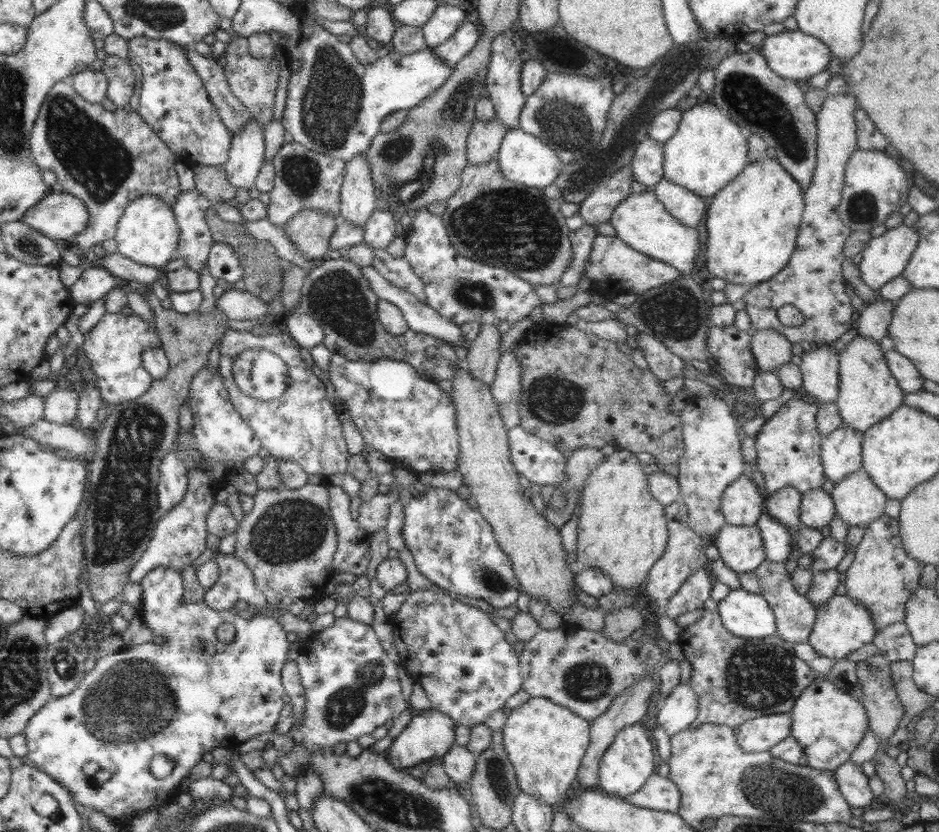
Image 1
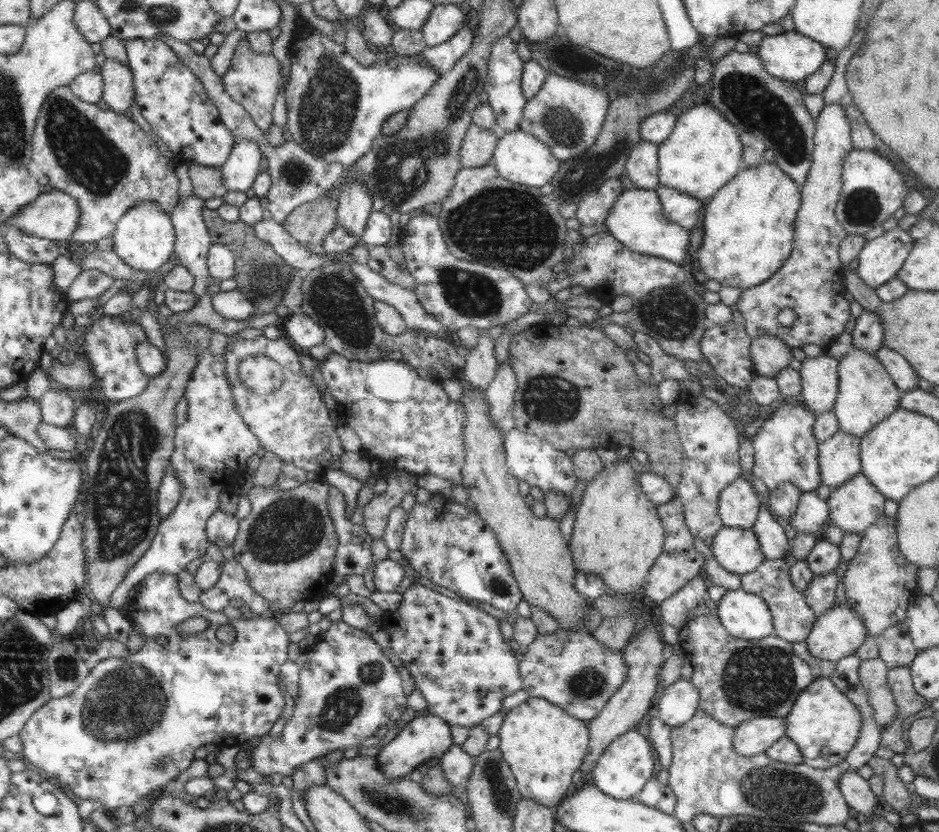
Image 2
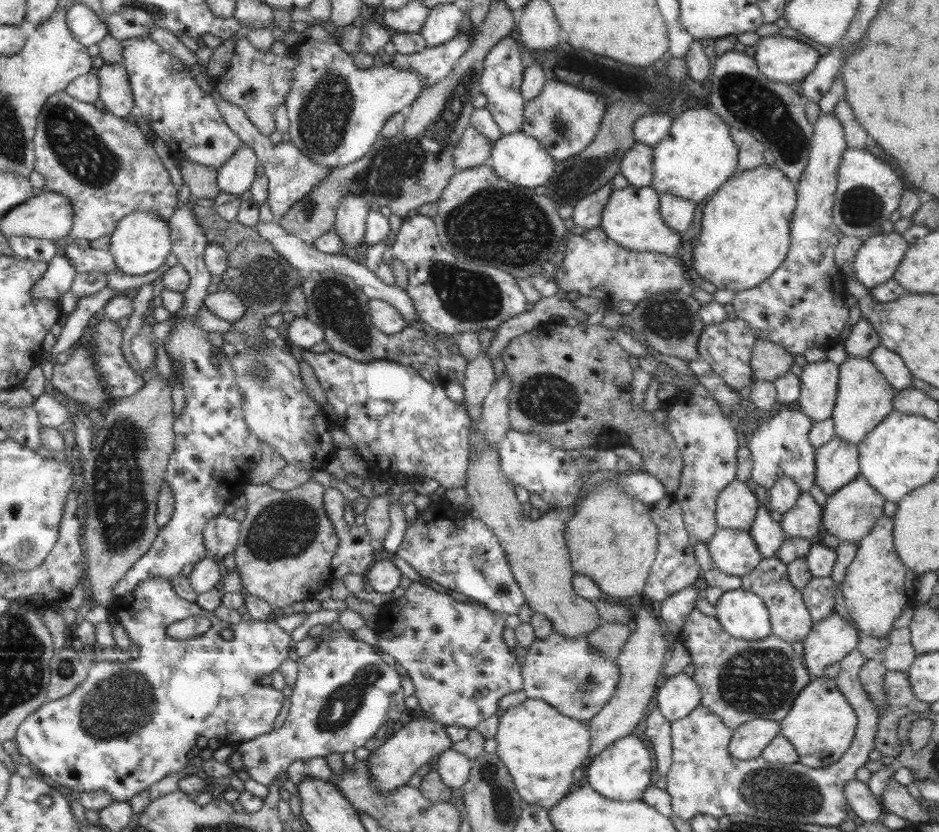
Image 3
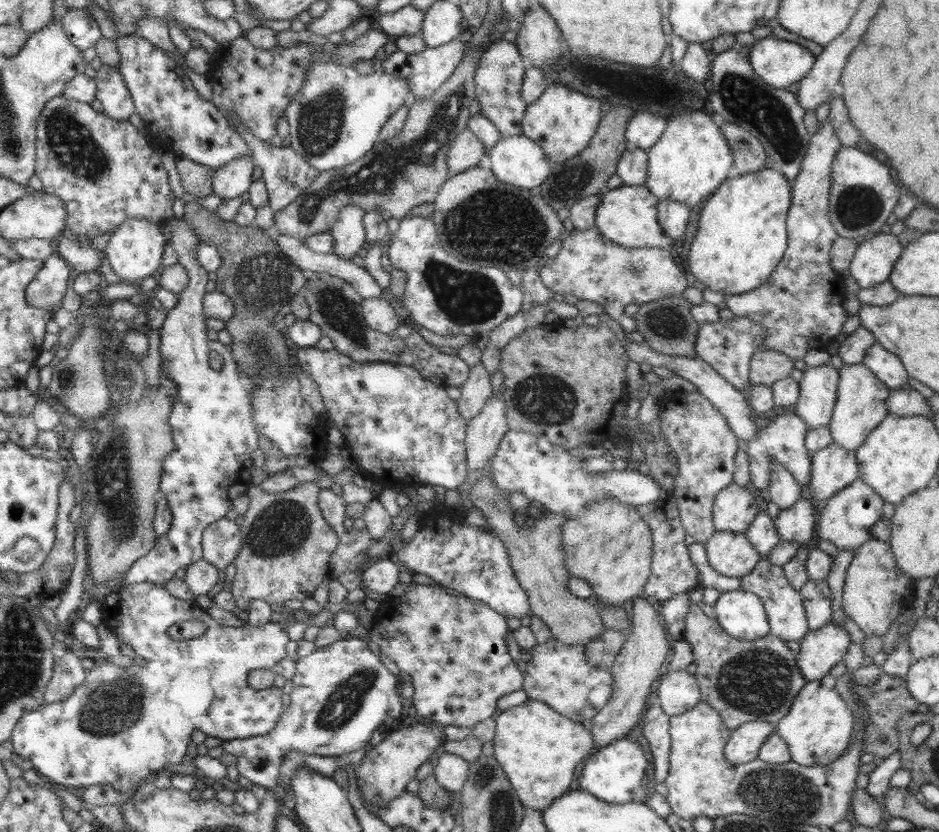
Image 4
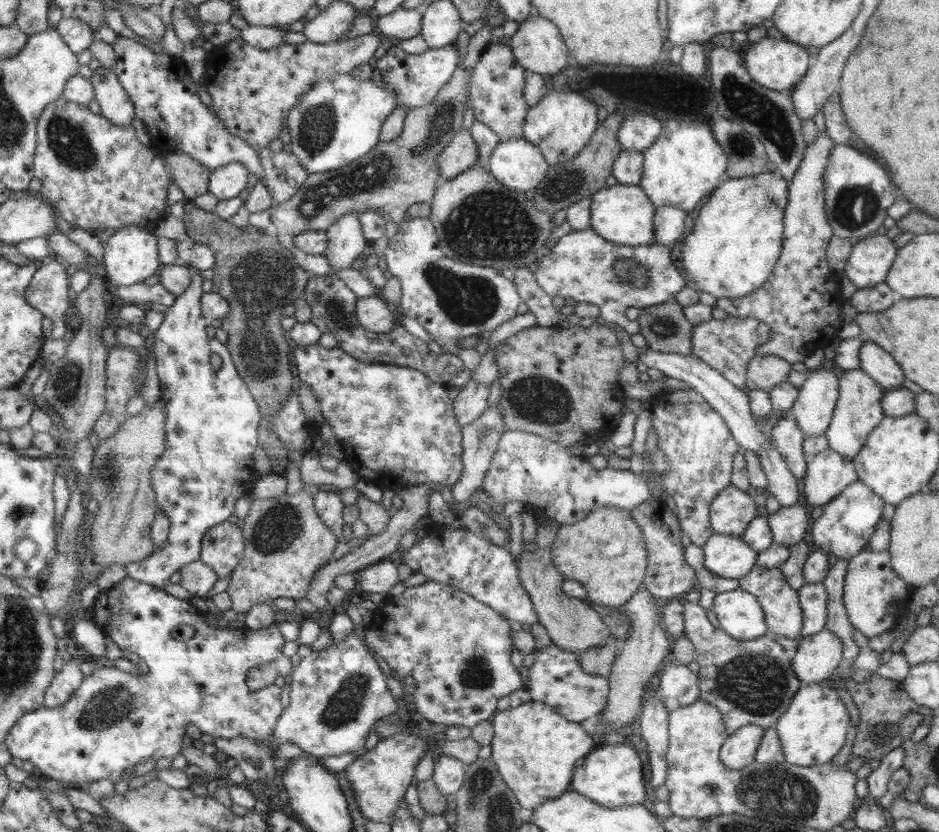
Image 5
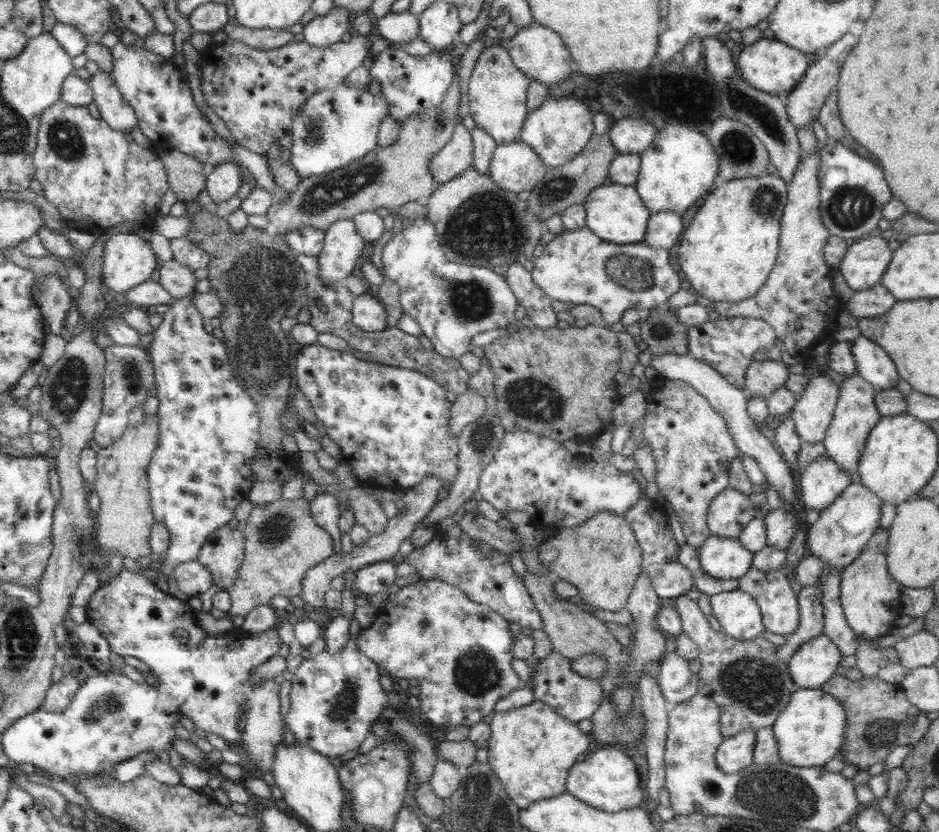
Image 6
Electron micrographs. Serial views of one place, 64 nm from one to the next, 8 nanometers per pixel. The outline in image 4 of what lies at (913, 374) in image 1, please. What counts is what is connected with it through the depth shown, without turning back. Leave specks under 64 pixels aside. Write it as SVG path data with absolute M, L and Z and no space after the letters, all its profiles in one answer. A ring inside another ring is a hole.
M877 342L866 350L862 363L890 390L901 389L908 384L910 375L904 370L902 361Z

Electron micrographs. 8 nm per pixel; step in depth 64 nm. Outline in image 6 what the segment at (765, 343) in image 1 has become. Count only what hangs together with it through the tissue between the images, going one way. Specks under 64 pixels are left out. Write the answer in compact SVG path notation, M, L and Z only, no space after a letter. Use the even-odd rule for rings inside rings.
M753 359L746 371L744 391L748 397L756 396L766 399L774 390L785 387L789 376L788 365L783 362Z

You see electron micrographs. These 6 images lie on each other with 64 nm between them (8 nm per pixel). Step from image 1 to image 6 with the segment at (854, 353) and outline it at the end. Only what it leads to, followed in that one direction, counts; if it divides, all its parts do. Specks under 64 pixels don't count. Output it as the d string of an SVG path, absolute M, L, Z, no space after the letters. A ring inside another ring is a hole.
M858 371L839 380L839 397L823 443L826 447L826 454L830 455L834 461L838 461L842 469L848 471L852 482L860 482L860 476L856 470L858 459L866 446L866 439L870 431L883 417L878 413L878 407L874 403L874 397L878 392L862 375L858 375Z

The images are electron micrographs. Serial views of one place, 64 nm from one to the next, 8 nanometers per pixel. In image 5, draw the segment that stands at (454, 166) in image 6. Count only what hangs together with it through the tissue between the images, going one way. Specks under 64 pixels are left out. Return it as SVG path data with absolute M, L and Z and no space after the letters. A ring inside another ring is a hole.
M465 127L461 128L439 157L441 179L447 181L465 172L466 169L477 166L478 152L478 146L469 130Z

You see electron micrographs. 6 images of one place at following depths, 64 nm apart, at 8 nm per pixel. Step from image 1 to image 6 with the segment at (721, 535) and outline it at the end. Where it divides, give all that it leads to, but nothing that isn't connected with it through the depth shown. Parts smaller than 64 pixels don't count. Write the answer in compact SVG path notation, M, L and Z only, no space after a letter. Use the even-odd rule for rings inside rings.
M710 535L699 547L698 560L706 574L720 579L739 579L752 567L754 553L738 539Z

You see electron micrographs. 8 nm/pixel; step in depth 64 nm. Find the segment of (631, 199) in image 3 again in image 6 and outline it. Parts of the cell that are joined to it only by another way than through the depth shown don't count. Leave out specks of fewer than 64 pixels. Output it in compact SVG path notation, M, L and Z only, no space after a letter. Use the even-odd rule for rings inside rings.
M612 183L609 186L597 187L588 194L584 207L586 207L586 226L607 242L613 244L639 244L644 243L650 209L640 197L634 185L624 186Z

